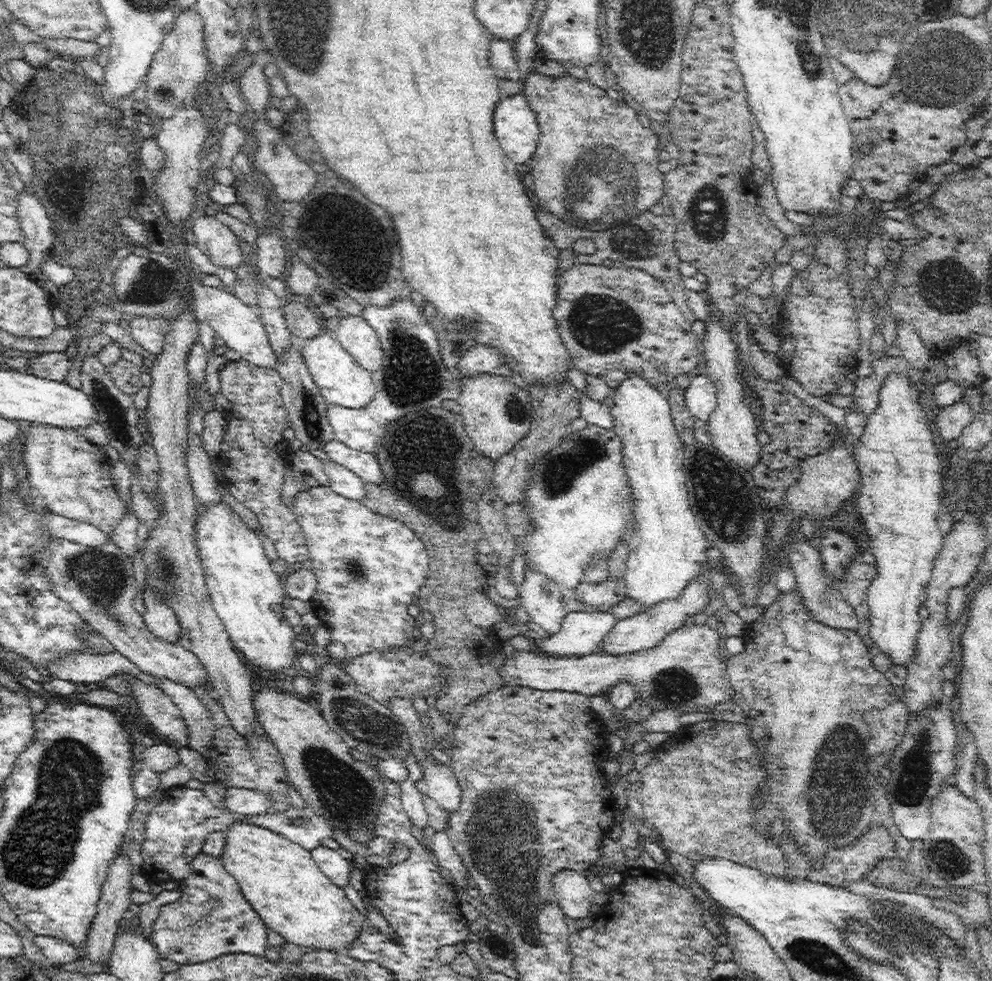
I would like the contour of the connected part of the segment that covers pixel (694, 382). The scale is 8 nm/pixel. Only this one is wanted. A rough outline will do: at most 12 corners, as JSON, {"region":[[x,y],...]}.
{"region":[[710,375],[692,376],[683,395],[702,422],[716,410]]}

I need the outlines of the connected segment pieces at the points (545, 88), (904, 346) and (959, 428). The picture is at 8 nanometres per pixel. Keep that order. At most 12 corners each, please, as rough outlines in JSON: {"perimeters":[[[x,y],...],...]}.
{"perimeters":[[[526,76],[536,204],[601,231],[660,202],[656,126]],[[897,327],[896,345],[915,371],[928,367],[933,354],[910,327]],[[966,399],[941,409],[939,446],[958,439],[974,417]]]}

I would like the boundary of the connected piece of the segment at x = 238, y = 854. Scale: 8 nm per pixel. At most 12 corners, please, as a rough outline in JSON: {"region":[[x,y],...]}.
{"region":[[239,820],[222,864],[288,943],[346,952],[366,915],[311,851]]}

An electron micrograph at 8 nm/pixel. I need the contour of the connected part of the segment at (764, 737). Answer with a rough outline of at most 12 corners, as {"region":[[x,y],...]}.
{"region":[[798,588],[725,660],[767,779],[811,863],[872,828],[909,719]]}

